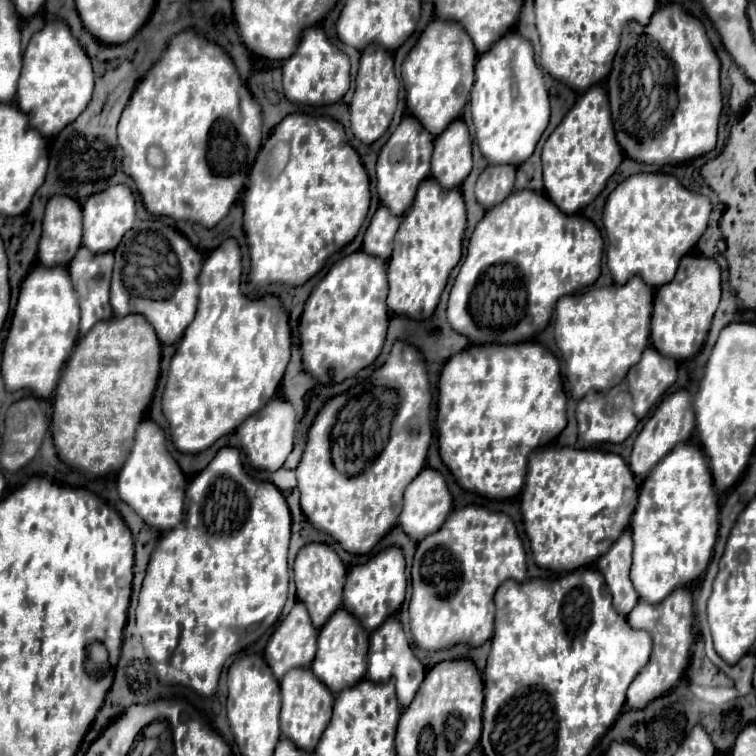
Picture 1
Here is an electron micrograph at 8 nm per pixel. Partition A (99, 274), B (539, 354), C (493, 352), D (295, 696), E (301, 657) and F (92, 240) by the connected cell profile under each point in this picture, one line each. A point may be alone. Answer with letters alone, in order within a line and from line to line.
A
B C
D
E
F

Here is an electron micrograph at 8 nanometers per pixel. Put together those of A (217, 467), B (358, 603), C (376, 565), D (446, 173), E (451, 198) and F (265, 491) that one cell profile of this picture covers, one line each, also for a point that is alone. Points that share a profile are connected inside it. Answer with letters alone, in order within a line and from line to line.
A F
B C
D
E

